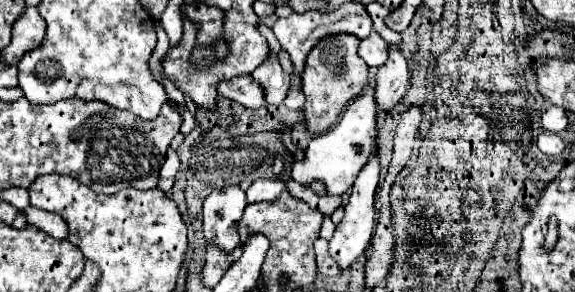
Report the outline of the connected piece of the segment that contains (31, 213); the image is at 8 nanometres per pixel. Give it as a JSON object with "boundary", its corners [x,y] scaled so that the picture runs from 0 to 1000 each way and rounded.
{"boundary":[[[54,702],[42,716],[40,729],[50,771],[61,771],[71,791],[82,791],[89,812],[96,812],[96,818],[113,818],[117,812],[117,771],[96,729],[85,729]]]}

